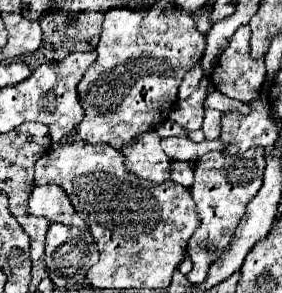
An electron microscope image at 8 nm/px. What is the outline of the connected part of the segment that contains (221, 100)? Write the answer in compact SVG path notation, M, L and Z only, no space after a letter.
M210 91L208 97L204 99L204 109L216 109L216 111L228 111L228 109L236 109L236 111L242 111L242 113L248 113L248 105L246 103L240 103L240 101L234 101L230 97L224 97L220 95L218 91Z

